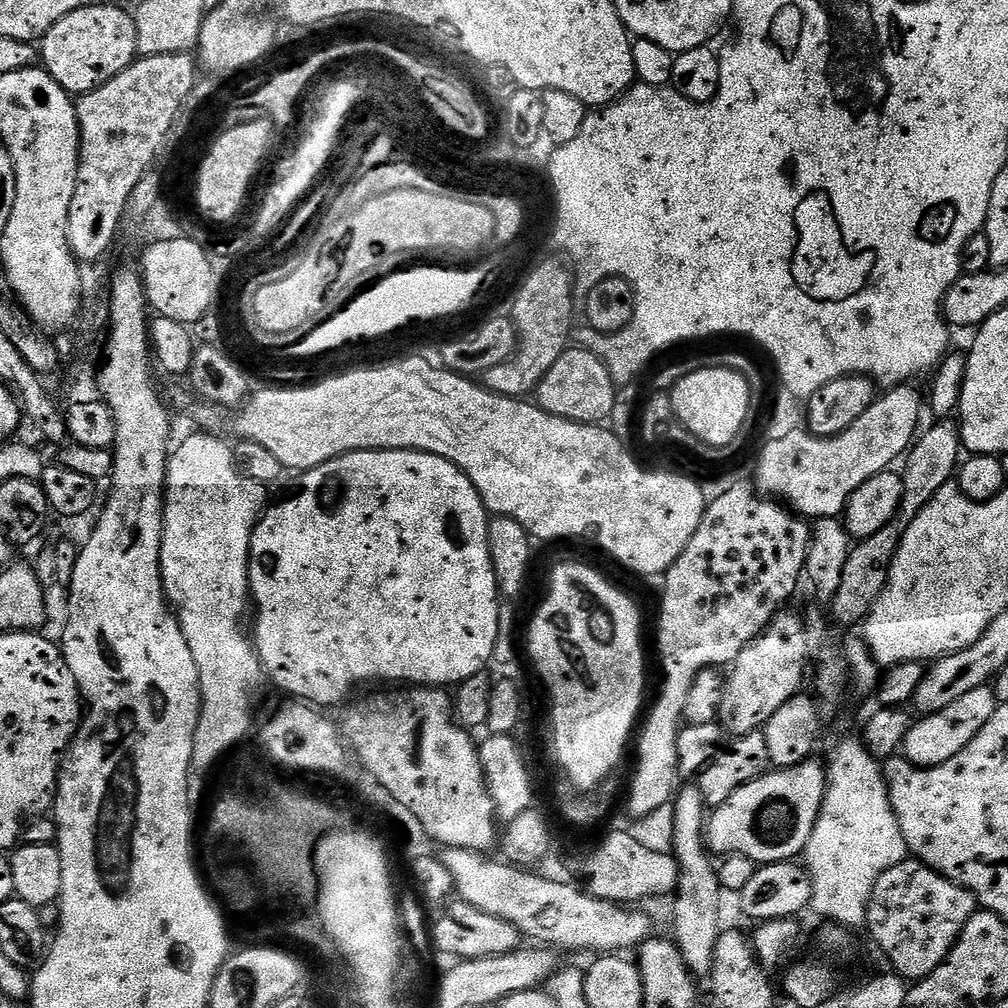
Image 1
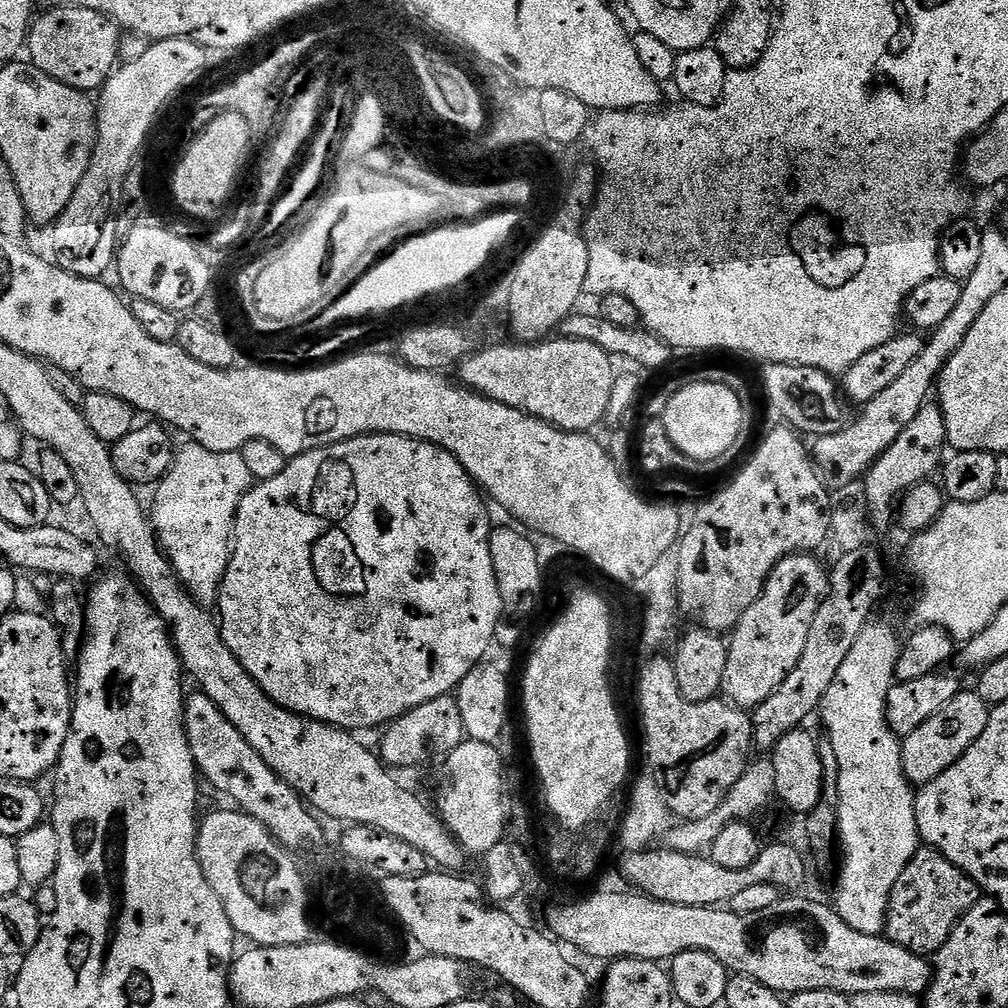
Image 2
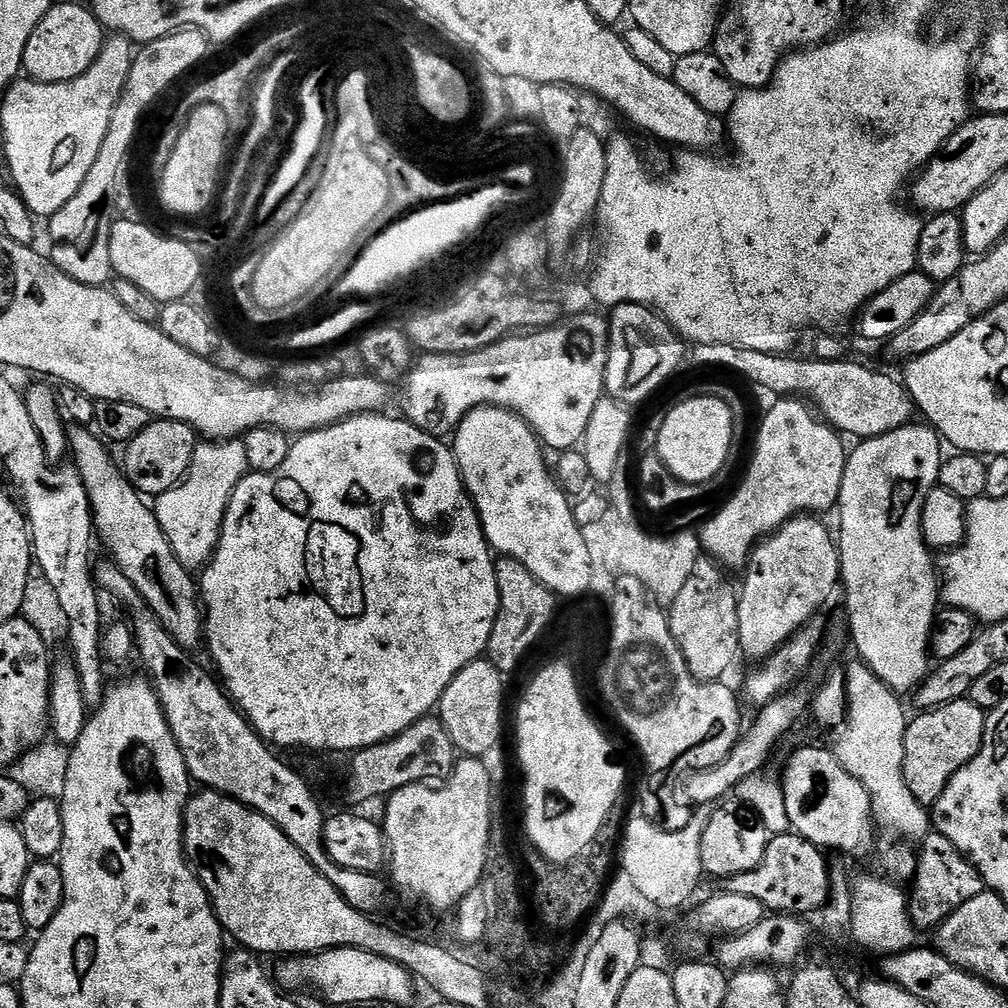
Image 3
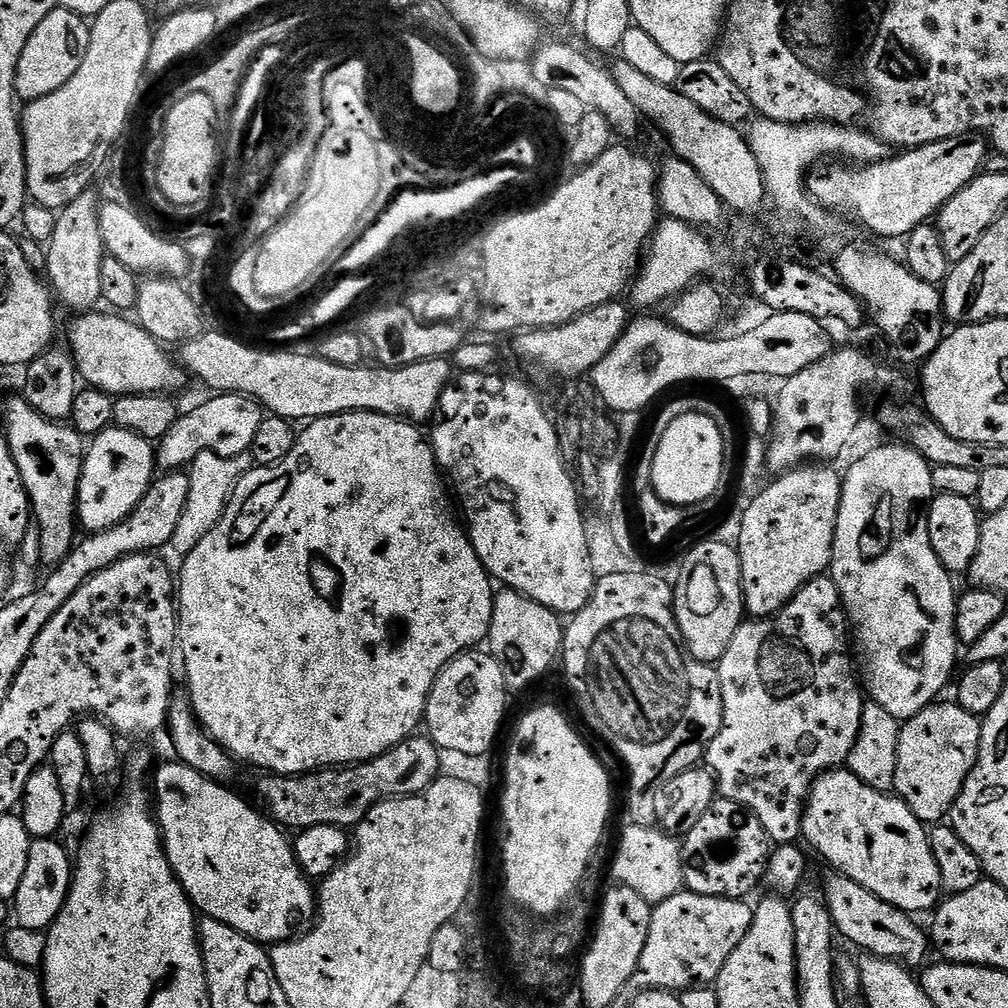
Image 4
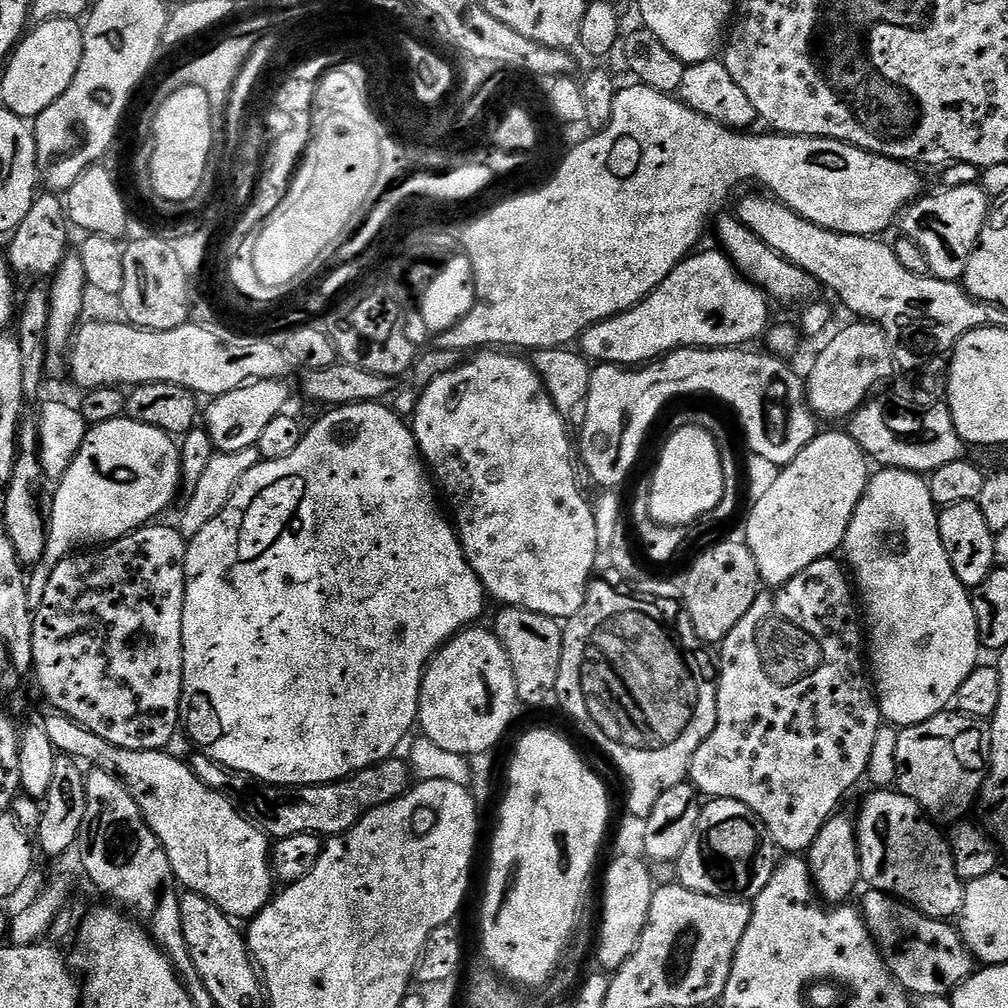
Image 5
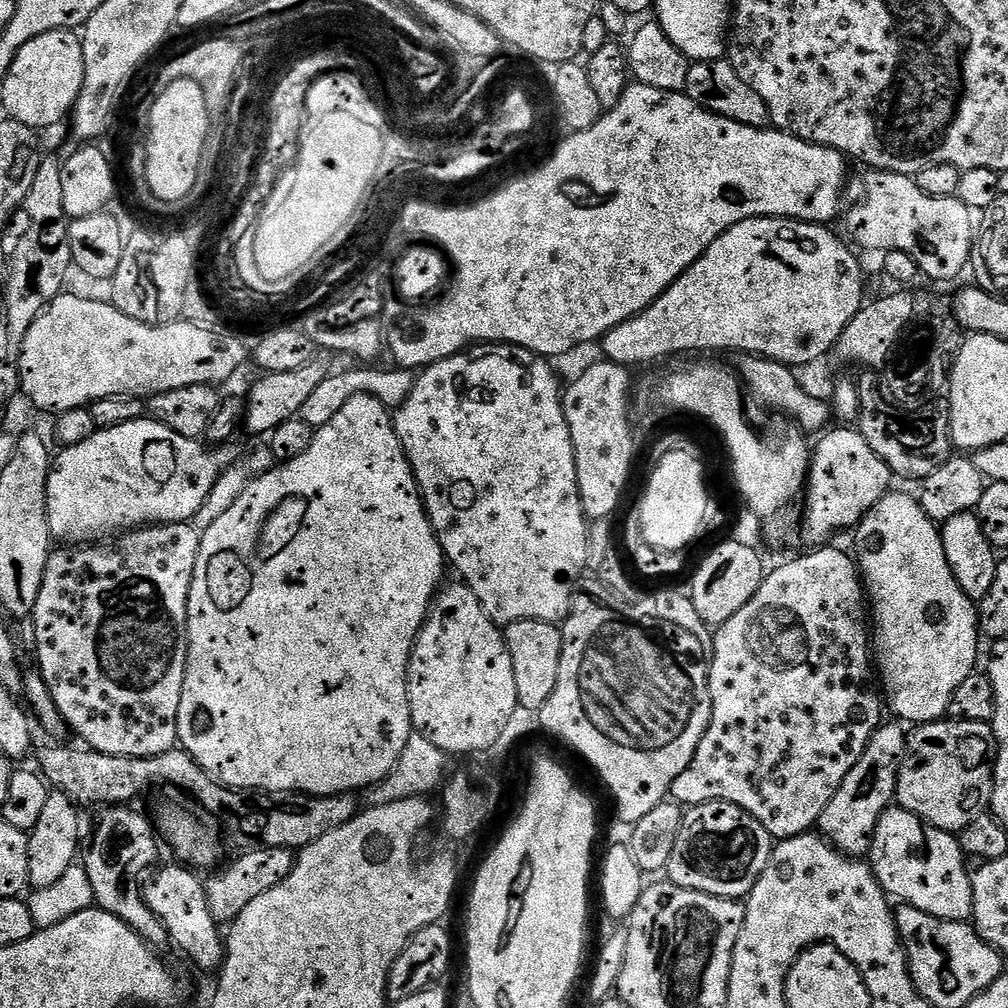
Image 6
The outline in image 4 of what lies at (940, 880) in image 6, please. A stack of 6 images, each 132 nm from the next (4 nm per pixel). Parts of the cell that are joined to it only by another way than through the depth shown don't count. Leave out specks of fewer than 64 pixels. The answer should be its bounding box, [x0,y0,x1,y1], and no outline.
[802,770,942,914]

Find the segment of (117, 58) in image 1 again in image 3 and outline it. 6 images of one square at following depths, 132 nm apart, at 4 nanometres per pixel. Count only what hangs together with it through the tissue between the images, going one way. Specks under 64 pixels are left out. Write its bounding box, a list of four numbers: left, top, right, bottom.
[23,3,106,84]

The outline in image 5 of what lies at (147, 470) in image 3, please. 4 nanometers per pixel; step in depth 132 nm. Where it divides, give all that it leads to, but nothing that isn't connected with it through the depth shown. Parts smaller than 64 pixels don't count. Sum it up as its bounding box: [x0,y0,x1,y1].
[202,379,288,452]

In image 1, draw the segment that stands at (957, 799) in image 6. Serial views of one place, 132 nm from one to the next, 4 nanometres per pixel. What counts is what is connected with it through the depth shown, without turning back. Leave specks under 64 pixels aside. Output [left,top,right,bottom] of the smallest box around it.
[902,686,997,768]

